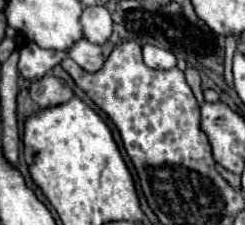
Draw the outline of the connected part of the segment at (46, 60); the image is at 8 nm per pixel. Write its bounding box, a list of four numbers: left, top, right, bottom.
[19,42,67,82]

